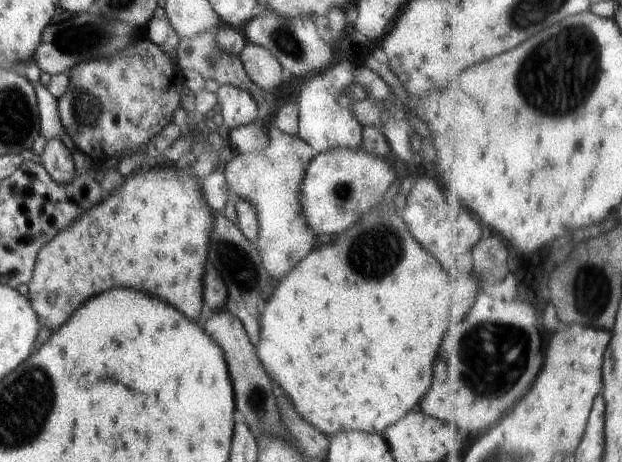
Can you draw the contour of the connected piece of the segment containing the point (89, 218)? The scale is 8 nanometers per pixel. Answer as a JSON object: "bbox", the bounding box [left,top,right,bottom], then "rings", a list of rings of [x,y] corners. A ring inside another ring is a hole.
{"bbox":[26,161,214,328],"rings":[[[182,161],[171,166],[154,165],[148,170],[145,166],[39,250],[32,280],[27,284],[26,298],[36,312],[40,326],[60,328],[84,300],[118,286],[150,292],[152,296],[174,304],[174,308],[184,312],[184,316],[190,316],[190,320],[200,318],[204,308],[202,276],[208,261],[206,252],[210,230],[214,224],[212,208],[202,195],[202,179],[192,178],[185,169],[181,170],[186,167]]]}

